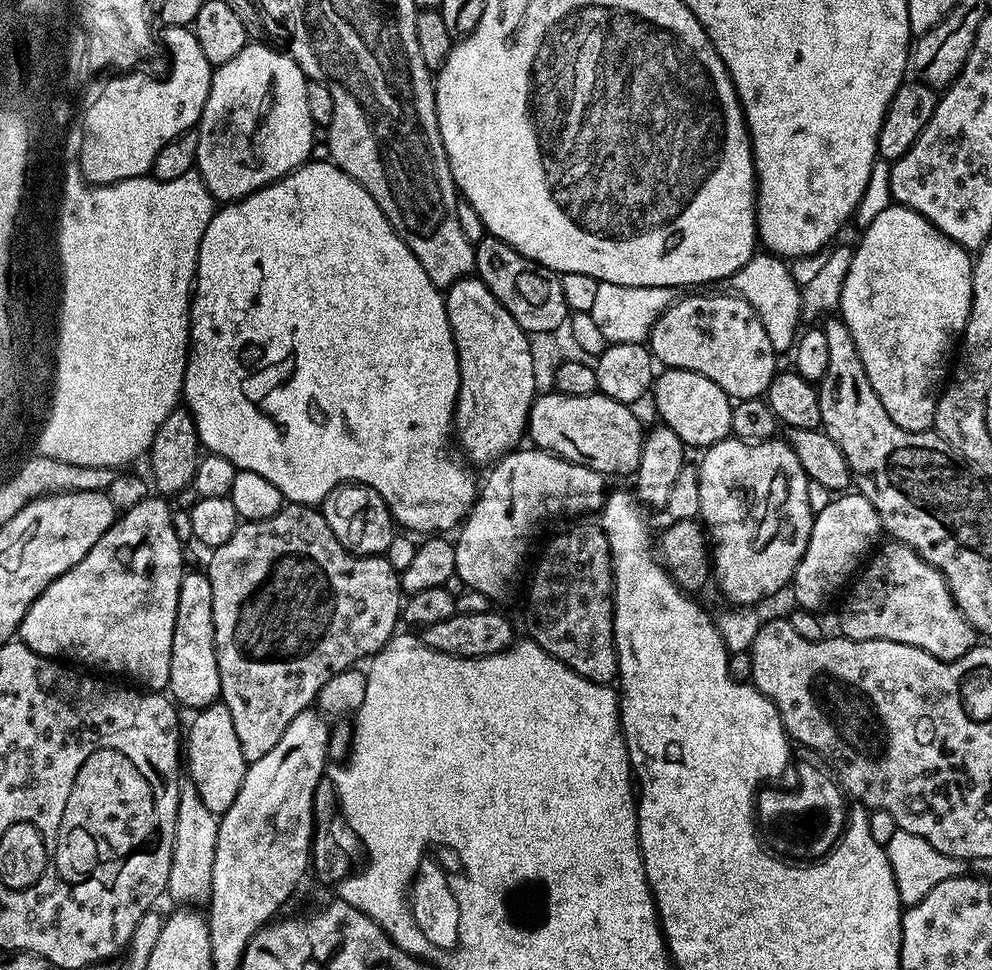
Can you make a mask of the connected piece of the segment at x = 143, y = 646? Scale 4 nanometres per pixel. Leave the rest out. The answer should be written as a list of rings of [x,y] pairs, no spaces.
[[[145,498],[138,501],[132,508],[121,511],[110,526],[110,530],[106,530],[106,534],[102,534],[102,538],[98,538],[98,542],[94,542],[94,550],[90,550],[90,554],[86,554],[86,558],[82,558],[82,562],[78,562],[78,566],[74,566],[69,572],[62,574],[54,582],[50,582],[50,586],[46,586],[46,590],[28,607],[18,629],[19,639],[28,648],[43,656],[63,658],[65,661],[77,660],[80,664],[93,664],[94,667],[101,668],[101,670],[96,670],[104,674],[125,672],[126,675],[133,676],[137,680],[133,680],[137,685],[148,690],[167,689],[170,678],[170,654],[174,642],[174,618],[178,610],[178,586],[184,577],[186,565],[184,565],[184,552],[180,549],[180,536],[176,533],[175,522],[171,520],[172,512],[168,509],[167,502],[169,501],[164,498],[155,499]]]

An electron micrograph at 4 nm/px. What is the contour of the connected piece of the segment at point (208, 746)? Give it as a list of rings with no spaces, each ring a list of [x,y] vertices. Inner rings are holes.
[[[224,703],[206,706],[193,716],[196,717],[192,725],[186,728],[186,774],[194,782],[206,810],[219,818],[226,810],[230,810],[234,798],[238,798],[249,761],[244,759],[238,734],[234,734],[234,718],[230,718],[230,710]]]

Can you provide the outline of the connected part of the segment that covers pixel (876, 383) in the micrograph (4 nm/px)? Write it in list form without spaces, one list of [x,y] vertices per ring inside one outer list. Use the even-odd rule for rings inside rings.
[[[891,203],[878,218],[875,218],[871,224],[863,229],[862,234],[864,234],[864,237],[861,238],[860,245],[855,245],[854,248],[853,262],[851,262],[849,268],[851,275],[848,277],[847,283],[842,286],[842,303],[838,308],[838,316],[849,328],[850,334],[854,338],[854,346],[858,346],[858,354],[862,358],[866,378],[870,378],[870,386],[874,390],[874,394],[878,394],[878,402],[882,402],[882,406],[886,406],[886,414],[890,414],[890,418],[894,418],[894,422],[898,426],[902,426],[902,430],[927,432],[936,423],[936,403],[940,401],[940,393],[949,379],[950,361],[953,359],[954,349],[963,337],[965,326],[968,325],[968,315],[972,309],[973,257],[958,242],[946,238],[946,234],[939,232],[925,216],[910,210],[905,204]],[[911,372],[912,392],[886,392],[883,386],[880,385],[879,376],[888,380],[891,376],[908,376]]]

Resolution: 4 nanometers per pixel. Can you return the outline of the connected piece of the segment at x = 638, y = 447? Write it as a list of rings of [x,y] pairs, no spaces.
[[[555,390],[537,395],[528,414],[526,436],[535,447],[543,452],[552,452],[555,456],[566,458],[566,462],[574,462],[586,466],[590,470],[599,472],[605,478],[611,476],[628,476],[635,473],[642,458],[644,445],[645,425],[640,425],[638,417],[632,413],[629,405],[616,401],[599,391],[591,392],[588,396],[571,396]]]

